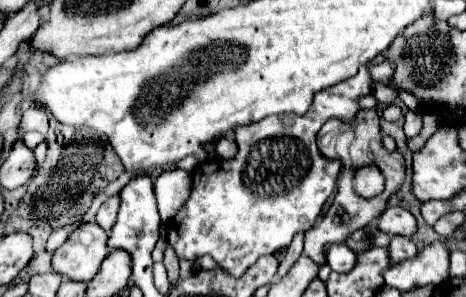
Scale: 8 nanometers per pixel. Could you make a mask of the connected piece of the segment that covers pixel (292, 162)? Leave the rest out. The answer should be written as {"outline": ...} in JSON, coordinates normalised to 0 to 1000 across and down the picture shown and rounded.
{"outline":[[[779,222],[770,242],[736,283],[719,283],[676,316],[667,364],[650,384],[599,384],[564,397],[547,418],[530,418],[504,438],[504,478],[513,492],[500,539],[448,532],[427,552],[414,579],[414,633],[397,694],[376,721],[358,761],[358,808],[371,828],[384,875],[418,882],[423,869],[448,855],[483,902],[496,929],[517,929],[539,889],[547,889],[564,855],[586,855],[624,822],[637,781],[659,781],[685,734],[693,687],[719,646],[732,552],[727,539],[697,532],[680,485],[680,444],[708,394],[727,394],[738,418],[762,407],[773,370],[768,337],[796,316],[796,249]]]}

